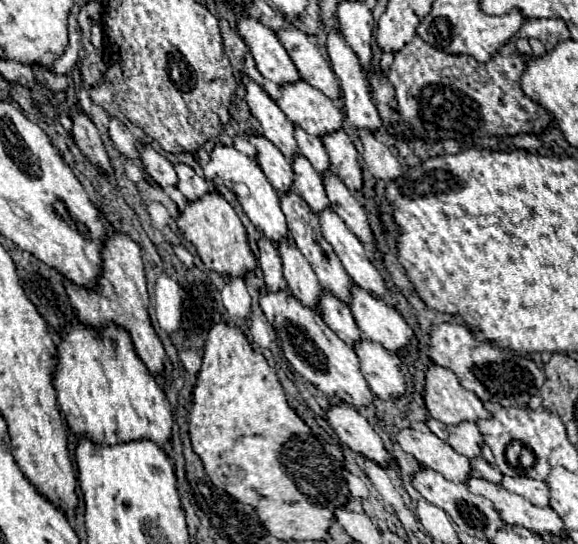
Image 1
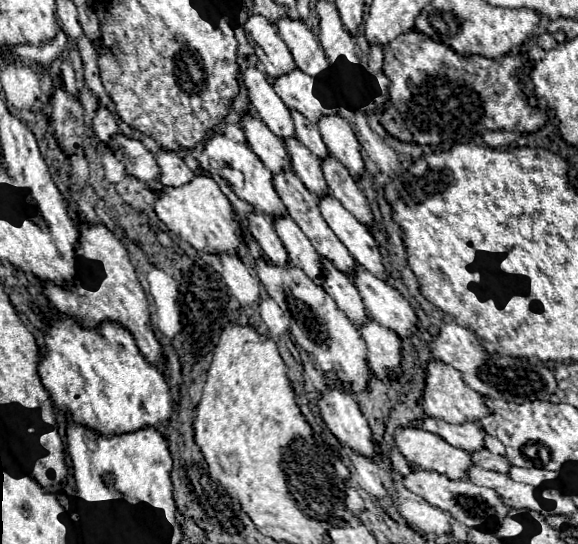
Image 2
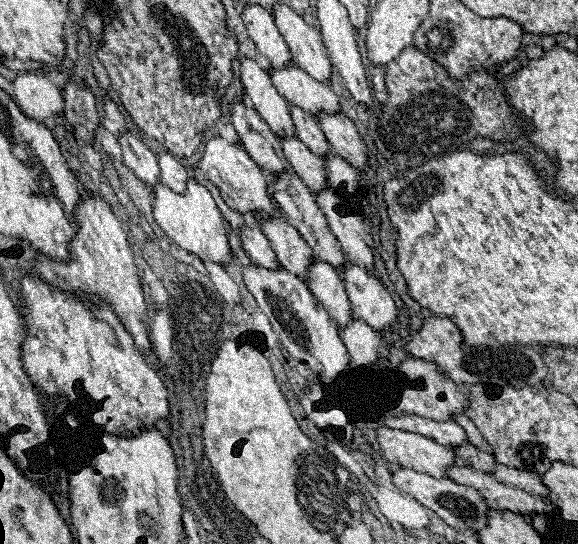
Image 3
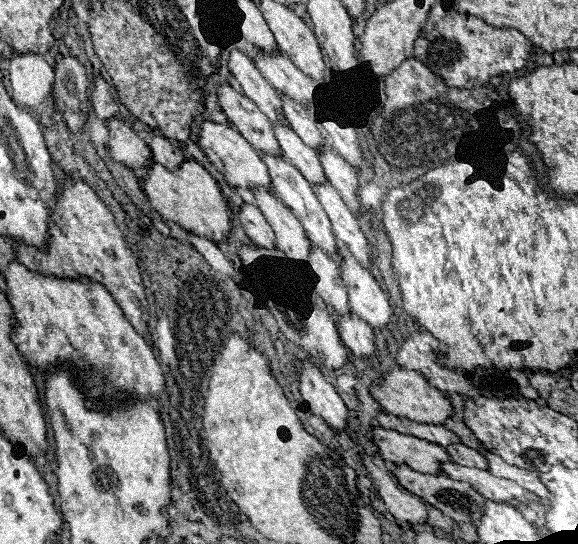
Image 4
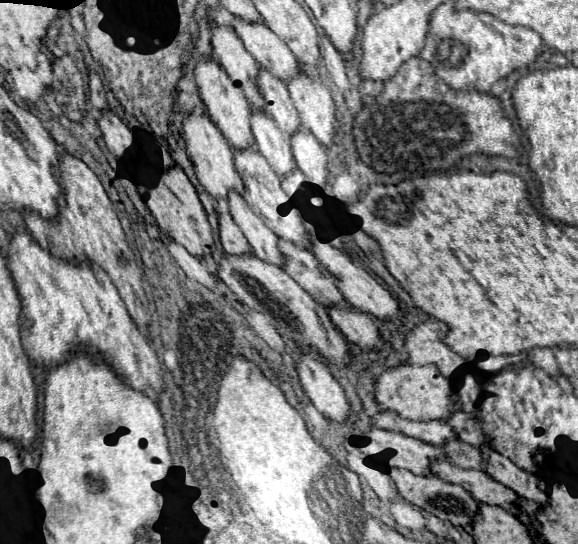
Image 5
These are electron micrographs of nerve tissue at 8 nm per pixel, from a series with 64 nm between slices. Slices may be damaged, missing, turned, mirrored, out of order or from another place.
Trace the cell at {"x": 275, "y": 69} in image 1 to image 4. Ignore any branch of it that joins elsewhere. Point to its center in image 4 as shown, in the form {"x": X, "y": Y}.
{"x": 254, "y": 27}

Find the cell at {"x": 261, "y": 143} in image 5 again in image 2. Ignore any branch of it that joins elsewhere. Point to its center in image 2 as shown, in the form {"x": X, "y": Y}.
{"x": 307, "y": 166}

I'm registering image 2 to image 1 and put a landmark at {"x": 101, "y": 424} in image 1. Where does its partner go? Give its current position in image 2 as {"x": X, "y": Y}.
{"x": 99, "y": 424}

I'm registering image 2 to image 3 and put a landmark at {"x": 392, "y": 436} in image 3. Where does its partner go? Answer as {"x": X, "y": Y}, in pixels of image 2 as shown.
{"x": 401, "y": 434}

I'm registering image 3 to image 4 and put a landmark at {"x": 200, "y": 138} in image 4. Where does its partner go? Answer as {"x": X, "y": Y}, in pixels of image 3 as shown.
{"x": 201, "y": 150}

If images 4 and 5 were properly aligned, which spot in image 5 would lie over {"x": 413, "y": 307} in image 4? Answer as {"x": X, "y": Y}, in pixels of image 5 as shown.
{"x": 426, "y": 300}

